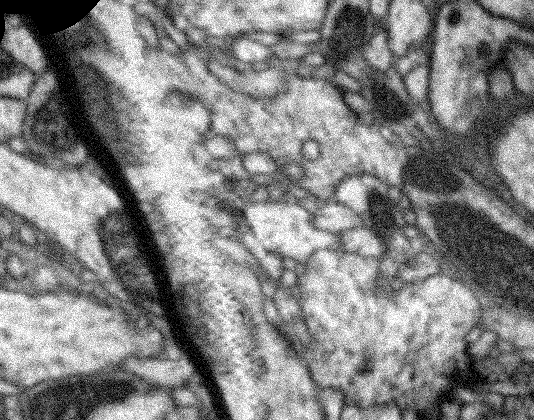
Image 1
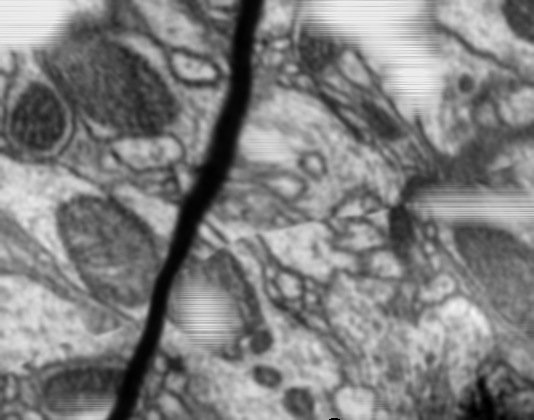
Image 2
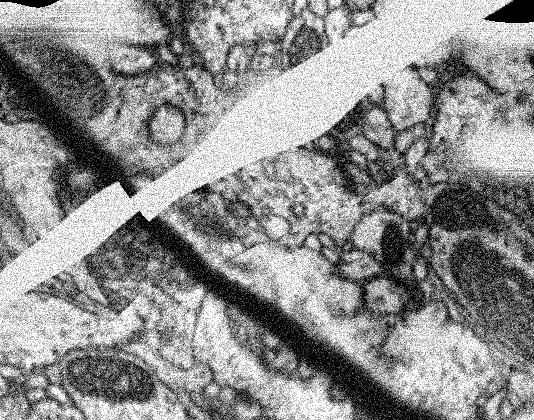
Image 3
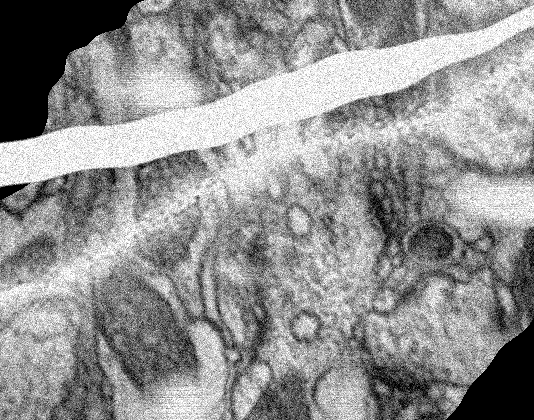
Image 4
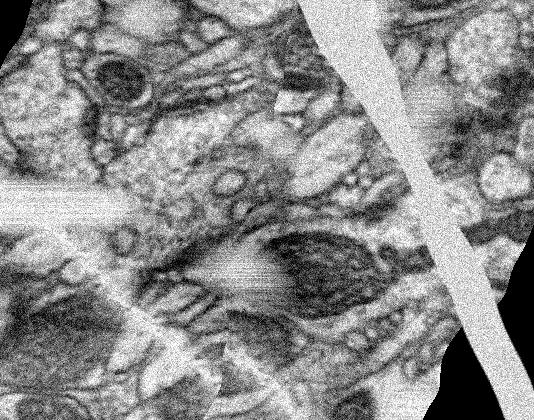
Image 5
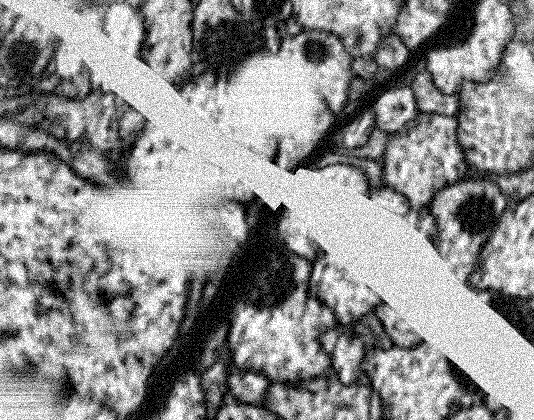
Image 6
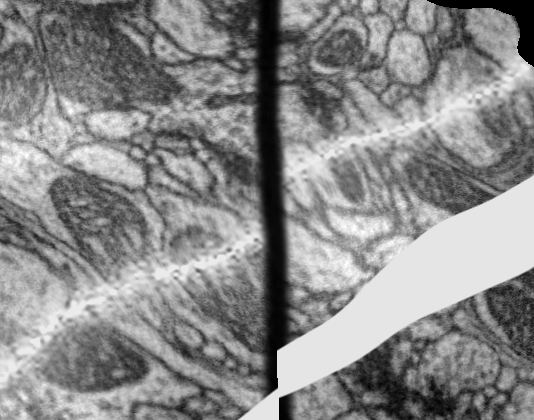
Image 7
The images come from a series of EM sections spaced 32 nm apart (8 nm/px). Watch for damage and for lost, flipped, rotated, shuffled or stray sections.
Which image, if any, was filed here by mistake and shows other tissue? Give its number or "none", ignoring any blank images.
6

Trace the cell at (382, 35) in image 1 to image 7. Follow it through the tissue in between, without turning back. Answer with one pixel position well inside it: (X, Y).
(376, 79)

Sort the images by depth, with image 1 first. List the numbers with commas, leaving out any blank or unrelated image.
1, 2, 3, 4, 5, 7

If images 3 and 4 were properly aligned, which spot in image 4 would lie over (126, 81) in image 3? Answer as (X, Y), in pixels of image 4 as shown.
(314, 381)

